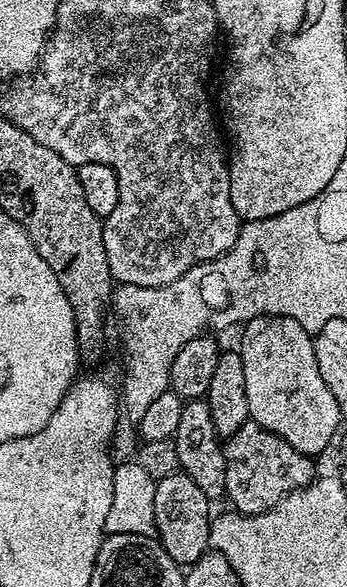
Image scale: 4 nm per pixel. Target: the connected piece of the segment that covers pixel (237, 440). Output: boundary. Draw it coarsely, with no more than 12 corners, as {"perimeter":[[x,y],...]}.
{"perimeter":[[253,420],[224,442],[225,497],[262,514],[309,486],[301,449]]}

